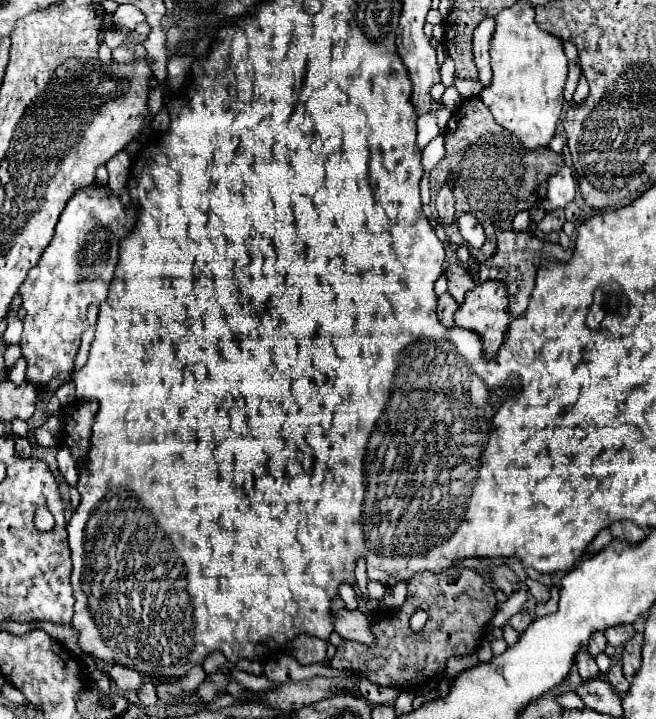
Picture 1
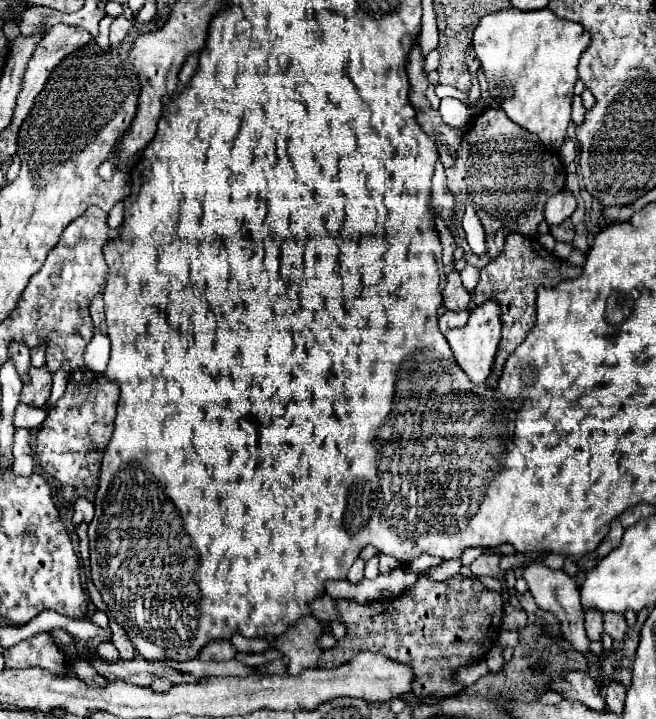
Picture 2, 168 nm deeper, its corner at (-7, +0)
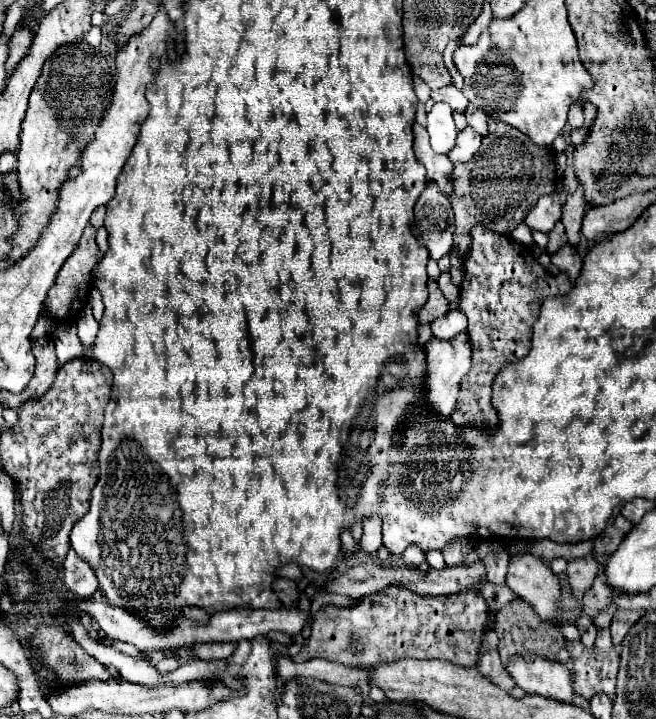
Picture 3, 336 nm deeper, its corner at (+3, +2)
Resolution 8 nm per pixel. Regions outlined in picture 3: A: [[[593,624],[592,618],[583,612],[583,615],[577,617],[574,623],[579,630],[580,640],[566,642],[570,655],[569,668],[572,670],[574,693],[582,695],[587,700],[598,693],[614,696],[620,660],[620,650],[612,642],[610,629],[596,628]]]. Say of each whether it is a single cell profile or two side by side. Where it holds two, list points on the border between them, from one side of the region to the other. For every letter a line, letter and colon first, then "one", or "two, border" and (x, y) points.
A: two, border (598, 628), (591, 646), (585, 646), (580, 639)

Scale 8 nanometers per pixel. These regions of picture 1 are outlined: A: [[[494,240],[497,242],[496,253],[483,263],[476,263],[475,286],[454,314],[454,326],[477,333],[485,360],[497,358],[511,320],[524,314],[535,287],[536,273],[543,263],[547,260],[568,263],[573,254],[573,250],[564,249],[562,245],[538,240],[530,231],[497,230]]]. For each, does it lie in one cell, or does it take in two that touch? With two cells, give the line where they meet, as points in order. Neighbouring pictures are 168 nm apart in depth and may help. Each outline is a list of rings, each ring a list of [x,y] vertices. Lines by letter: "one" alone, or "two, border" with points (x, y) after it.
A: two, border (476, 281), (491, 279), (504, 284), (507, 291), (507, 313), (511, 319)

